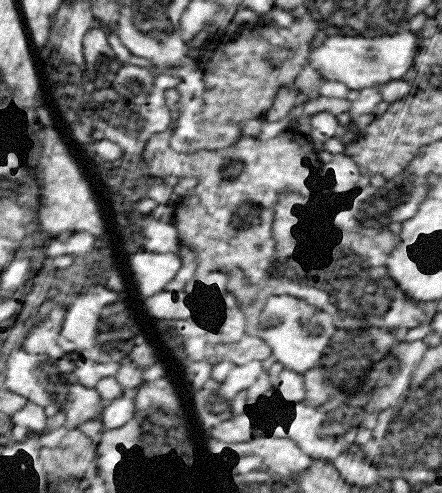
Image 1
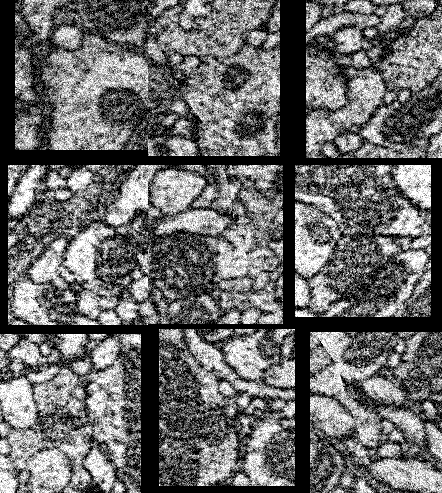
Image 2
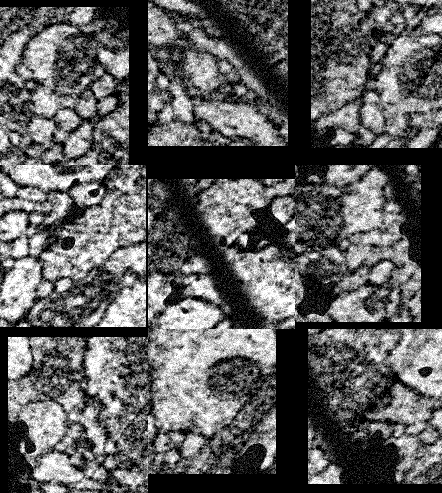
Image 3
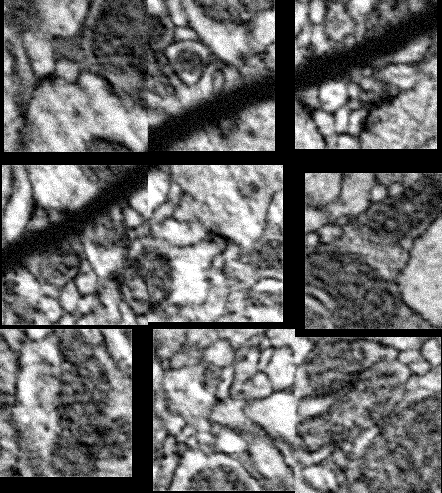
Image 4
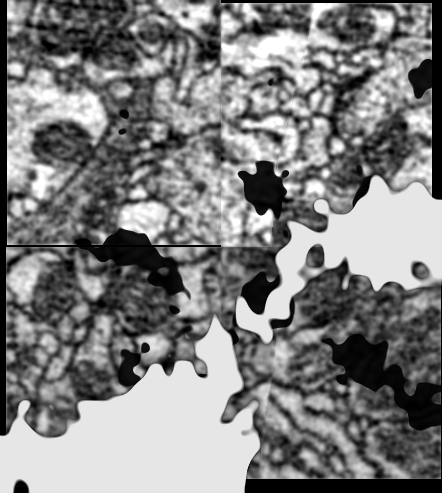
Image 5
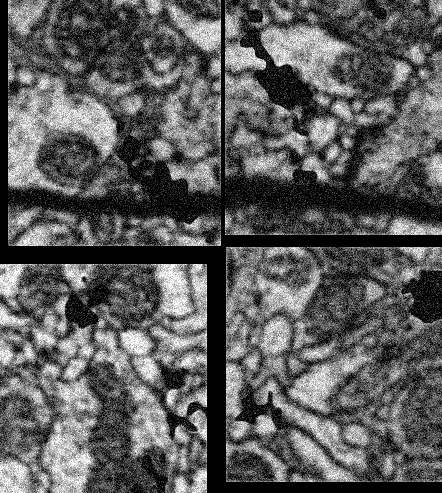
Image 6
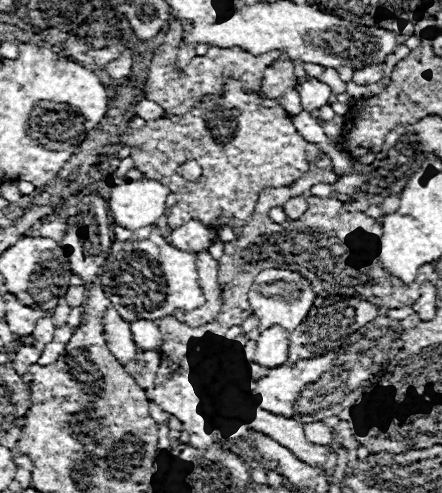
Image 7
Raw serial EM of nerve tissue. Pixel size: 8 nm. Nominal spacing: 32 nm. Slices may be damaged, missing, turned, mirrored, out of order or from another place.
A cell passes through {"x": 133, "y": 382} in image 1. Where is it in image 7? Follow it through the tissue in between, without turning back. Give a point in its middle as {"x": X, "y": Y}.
{"x": 60, "y": 315}

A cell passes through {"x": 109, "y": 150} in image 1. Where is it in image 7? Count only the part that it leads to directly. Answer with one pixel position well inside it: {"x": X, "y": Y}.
{"x": 121, "y": 67}

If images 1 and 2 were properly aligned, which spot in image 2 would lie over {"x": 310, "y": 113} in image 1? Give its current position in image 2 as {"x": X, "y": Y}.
{"x": 335, "y": 28}

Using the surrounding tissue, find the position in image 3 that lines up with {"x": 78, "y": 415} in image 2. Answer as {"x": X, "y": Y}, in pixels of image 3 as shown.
{"x": 76, "y": 367}

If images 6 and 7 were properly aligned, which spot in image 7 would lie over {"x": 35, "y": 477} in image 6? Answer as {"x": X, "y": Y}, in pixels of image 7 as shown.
{"x": 17, "y": 460}

